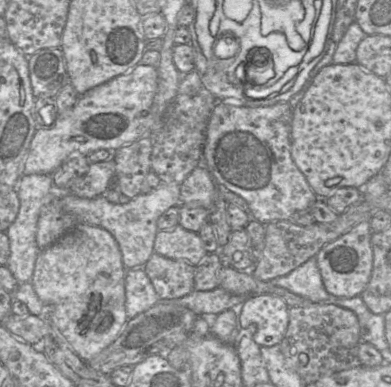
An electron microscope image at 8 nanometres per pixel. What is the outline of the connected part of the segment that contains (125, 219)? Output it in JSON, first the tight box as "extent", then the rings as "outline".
{"extent":[61,181,181,270],"outline":[[[161,181],[151,193],[140,193],[125,204],[111,203],[102,195],[87,199],[67,193],[61,198],[61,207],[65,212],[73,215],[78,224],[86,223],[110,232],[119,245],[124,267],[129,270],[144,267],[154,253],[155,237],[159,231],[157,220],[169,208],[181,204],[180,189],[181,185],[178,183]]]}

